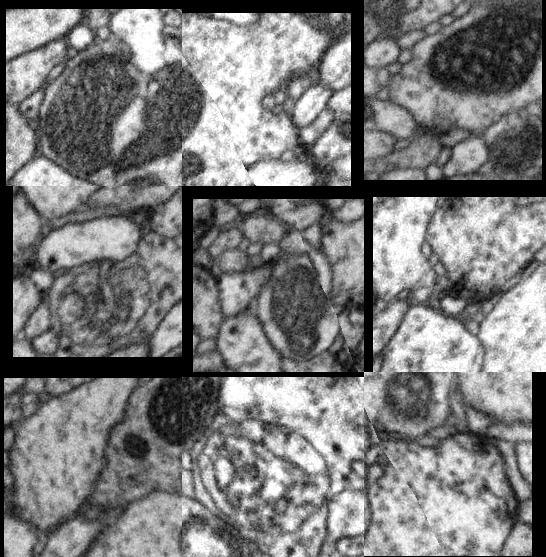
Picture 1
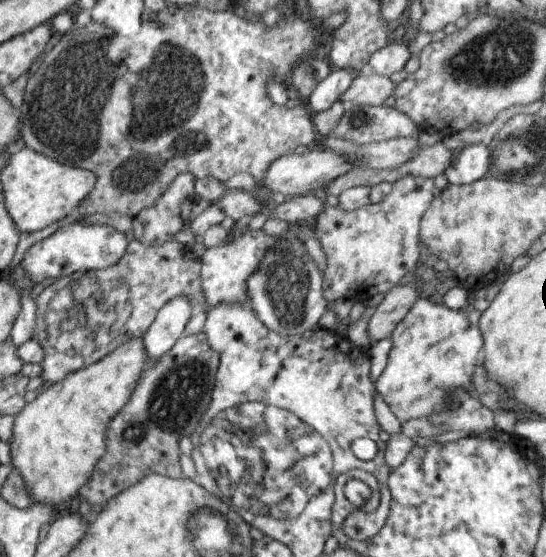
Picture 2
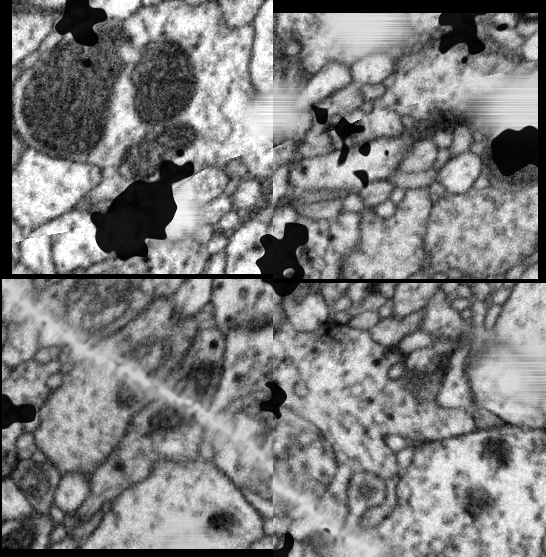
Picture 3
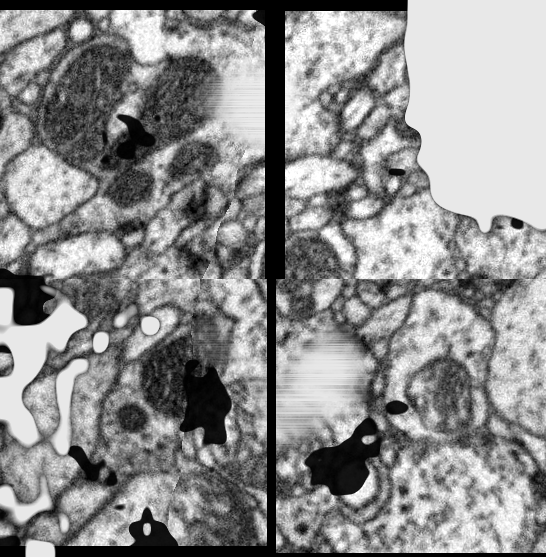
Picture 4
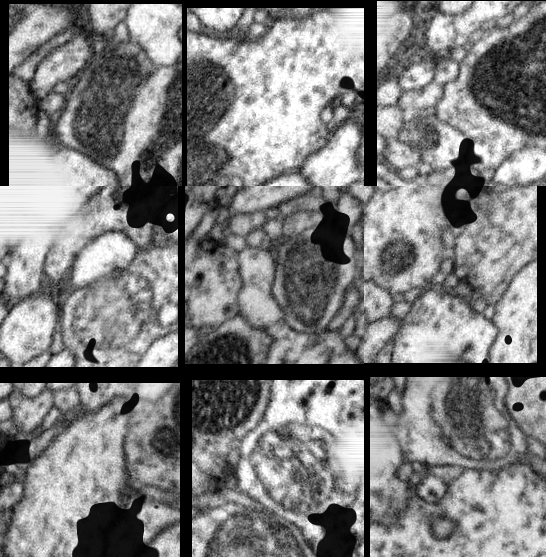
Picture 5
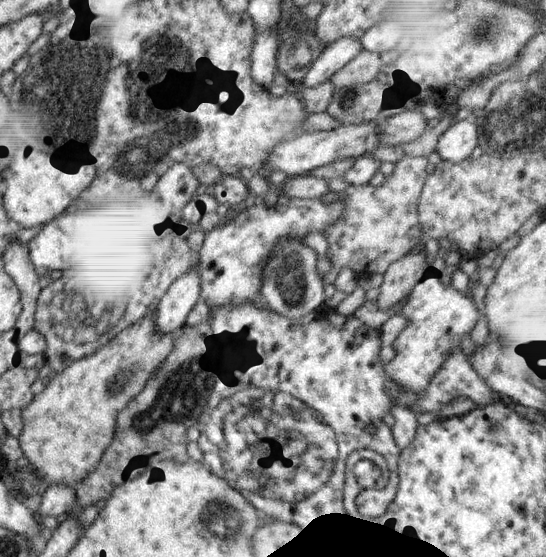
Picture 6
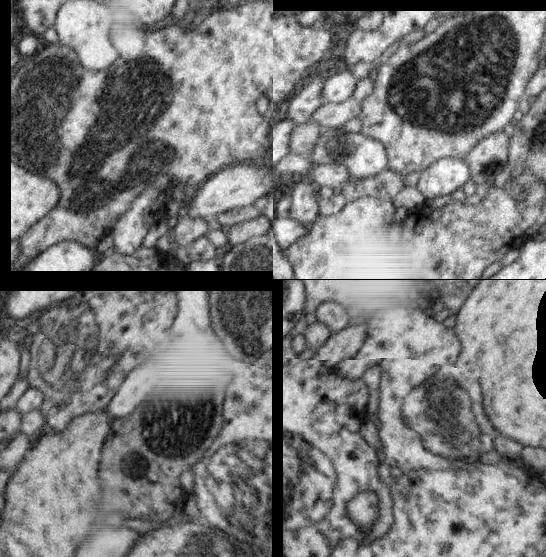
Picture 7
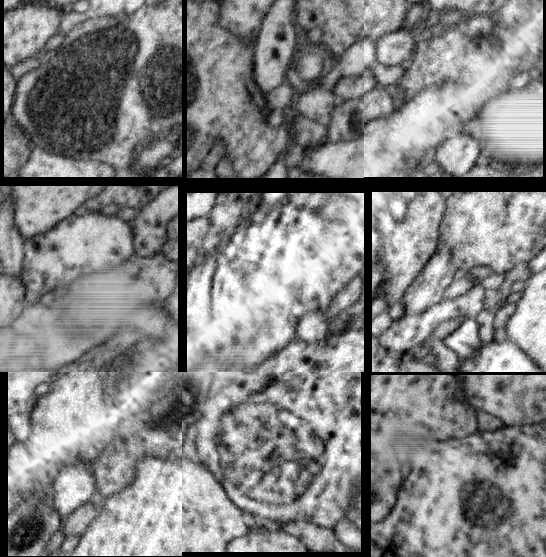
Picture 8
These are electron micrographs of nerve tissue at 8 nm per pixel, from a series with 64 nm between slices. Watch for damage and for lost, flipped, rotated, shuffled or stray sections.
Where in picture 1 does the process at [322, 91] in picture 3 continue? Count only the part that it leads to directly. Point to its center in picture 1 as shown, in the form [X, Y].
[304, 111]

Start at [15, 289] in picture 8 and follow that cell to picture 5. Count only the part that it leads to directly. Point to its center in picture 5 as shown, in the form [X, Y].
[30, 326]

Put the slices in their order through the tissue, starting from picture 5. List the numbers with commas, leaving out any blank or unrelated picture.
5, 7, 4, 1, 2, 6, 3, 8

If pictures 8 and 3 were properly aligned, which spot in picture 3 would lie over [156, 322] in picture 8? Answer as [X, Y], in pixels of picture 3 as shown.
[173, 303]

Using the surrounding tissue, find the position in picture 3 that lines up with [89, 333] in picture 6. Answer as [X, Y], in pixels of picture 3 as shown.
[96, 327]

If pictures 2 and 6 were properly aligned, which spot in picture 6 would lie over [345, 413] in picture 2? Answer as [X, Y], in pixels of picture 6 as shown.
[350, 394]

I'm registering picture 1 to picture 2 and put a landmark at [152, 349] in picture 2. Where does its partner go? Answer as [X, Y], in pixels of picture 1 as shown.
[167, 341]

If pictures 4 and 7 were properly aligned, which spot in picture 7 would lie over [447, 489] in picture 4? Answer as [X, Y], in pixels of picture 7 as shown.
[456, 508]

